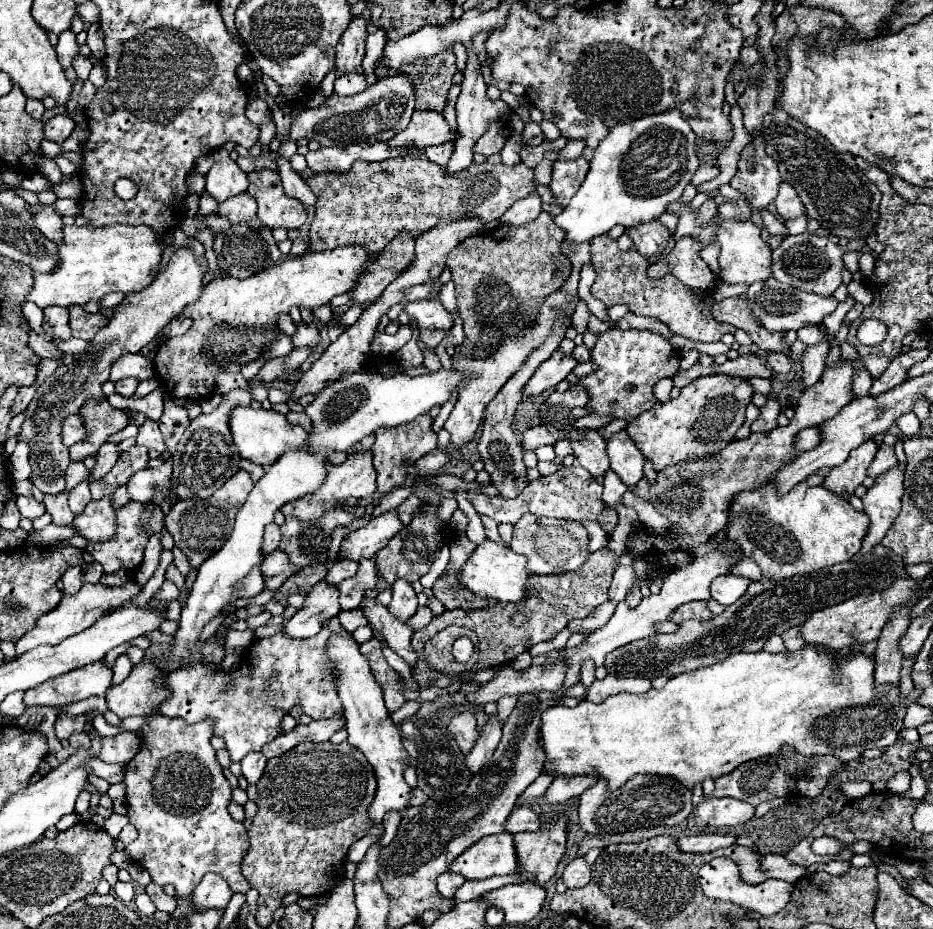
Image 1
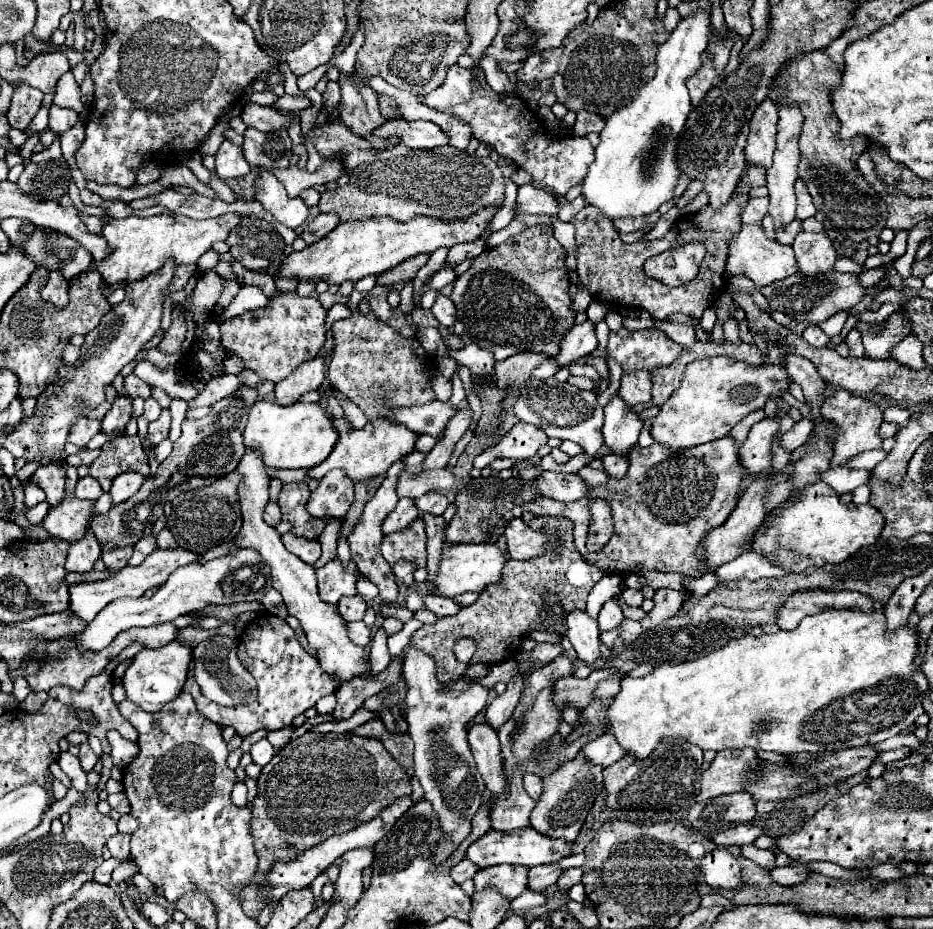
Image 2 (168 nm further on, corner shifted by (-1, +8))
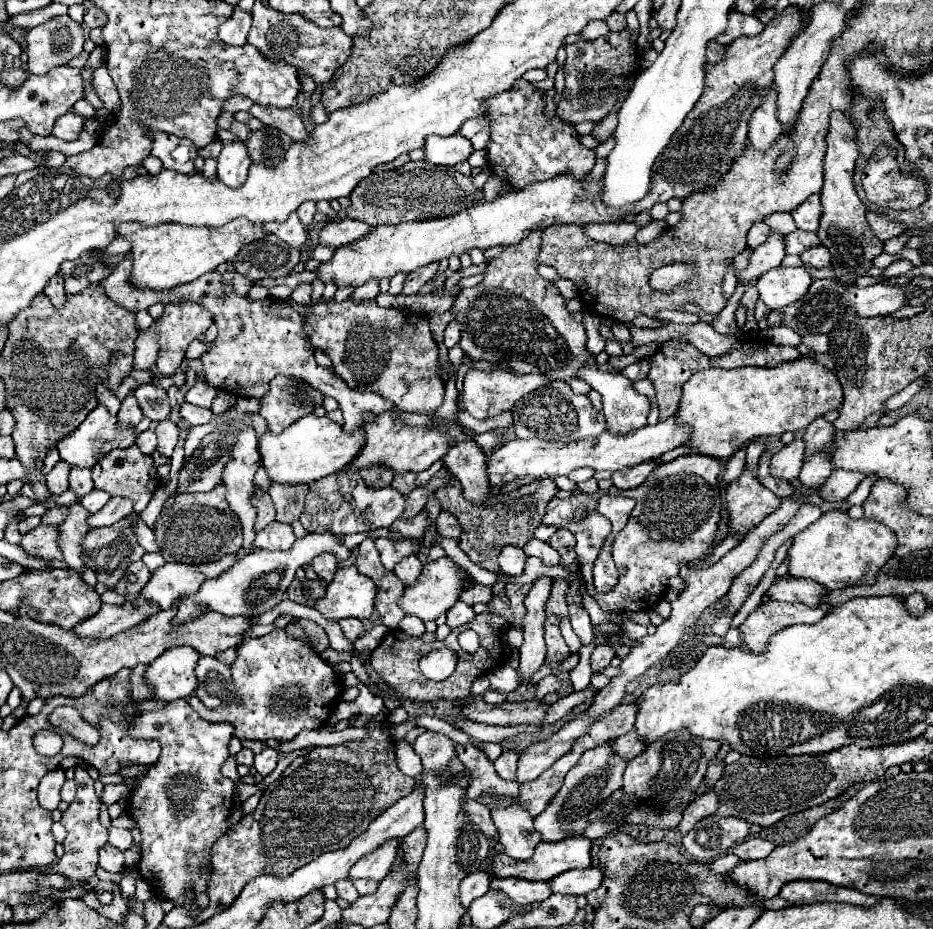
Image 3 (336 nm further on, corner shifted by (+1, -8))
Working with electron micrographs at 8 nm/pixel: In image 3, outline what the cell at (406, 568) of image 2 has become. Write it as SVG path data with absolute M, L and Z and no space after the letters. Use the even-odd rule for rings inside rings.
M411 554L411 556L407 556L405 560L401 560L401 562L395 566L395 574L399 576L399 580L401 580L405 586L409 586L411 582L417 580L421 568L423 568L423 564L421 564L421 560L417 558L417 554Z

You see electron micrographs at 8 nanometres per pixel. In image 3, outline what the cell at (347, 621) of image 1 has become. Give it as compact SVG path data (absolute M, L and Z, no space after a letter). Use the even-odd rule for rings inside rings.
M345 618L345 620L339 620L339 626L345 634L347 640L357 640L361 634L363 634L363 622L361 620L355 620L355 618Z

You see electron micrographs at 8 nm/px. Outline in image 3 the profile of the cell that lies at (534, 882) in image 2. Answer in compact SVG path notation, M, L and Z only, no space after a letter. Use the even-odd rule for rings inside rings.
M585 868L585 870L575 870L575 872L563 872L563 876L555 876L555 880L551 880L549 884L551 888L555 888L555 892L581 896L599 888L603 878L605 878L603 870Z

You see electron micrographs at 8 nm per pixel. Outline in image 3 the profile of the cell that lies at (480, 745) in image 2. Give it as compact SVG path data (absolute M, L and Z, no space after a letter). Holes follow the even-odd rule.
M483 794L479 802L491 808L491 818L499 832L499 842L505 848L505 854L515 860L527 860L535 846L543 840L541 834L533 826L533 818L525 808L511 806L511 808L493 808L491 804L493 794Z

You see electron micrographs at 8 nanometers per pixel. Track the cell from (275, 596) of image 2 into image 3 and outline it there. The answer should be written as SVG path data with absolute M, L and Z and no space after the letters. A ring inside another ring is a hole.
M331 647L327 648L320 654L321 658L331 665L338 664L340 662L349 662L351 660L351 654L348 652L337 652Z

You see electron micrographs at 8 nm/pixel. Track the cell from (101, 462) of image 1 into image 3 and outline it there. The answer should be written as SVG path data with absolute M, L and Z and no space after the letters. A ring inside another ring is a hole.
M133 392L123 400L121 410L119 410L117 416L119 416L119 422L121 422L121 424L139 424L139 422L141 422L143 412L141 412L141 408L139 408L137 398L133 396Z

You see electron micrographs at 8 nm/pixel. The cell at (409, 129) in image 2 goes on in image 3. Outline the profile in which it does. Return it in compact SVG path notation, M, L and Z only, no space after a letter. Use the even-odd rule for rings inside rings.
M451 134L451 136L429 136L425 144L425 158L431 164L441 164L441 166L455 166L463 160L467 160L473 152L473 146L467 138L461 134Z

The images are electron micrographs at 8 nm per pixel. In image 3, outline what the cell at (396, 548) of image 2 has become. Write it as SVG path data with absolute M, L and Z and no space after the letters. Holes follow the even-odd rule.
M379 538L375 540L375 546L381 554L381 562L387 570L393 570L393 566L403 560L405 556L409 556L409 552L417 552L417 540L403 540L403 542L395 542L395 540L387 540L387 538Z

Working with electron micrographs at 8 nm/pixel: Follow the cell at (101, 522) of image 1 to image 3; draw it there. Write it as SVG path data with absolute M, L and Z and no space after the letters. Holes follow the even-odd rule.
M39 524L37 528L33 528L31 532L23 534L19 546L37 558L43 560L63 560L59 546L57 546L57 528L47 528L43 524Z

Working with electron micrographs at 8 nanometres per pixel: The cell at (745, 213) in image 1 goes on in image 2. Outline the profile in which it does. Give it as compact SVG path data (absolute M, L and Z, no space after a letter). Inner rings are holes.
M749 198L747 204L741 208L741 222L743 224L759 224L767 212L769 198Z

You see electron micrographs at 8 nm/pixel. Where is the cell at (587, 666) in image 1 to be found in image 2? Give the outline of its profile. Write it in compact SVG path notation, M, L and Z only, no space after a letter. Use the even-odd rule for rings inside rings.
M571 612L567 616L567 638L573 644L577 658L585 664L593 664L599 658L599 628L597 622L591 620L585 612Z

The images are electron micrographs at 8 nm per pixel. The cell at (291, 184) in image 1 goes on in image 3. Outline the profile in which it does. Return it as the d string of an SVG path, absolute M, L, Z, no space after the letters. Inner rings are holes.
M305 202L303 206L299 206L299 210L297 210L297 214L299 214L299 218L301 218L301 222L305 224L305 226L309 226L311 224L311 220L313 220L313 214L317 212L317 208L315 208L315 202Z

